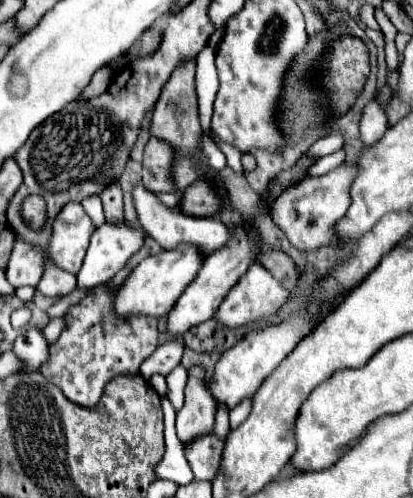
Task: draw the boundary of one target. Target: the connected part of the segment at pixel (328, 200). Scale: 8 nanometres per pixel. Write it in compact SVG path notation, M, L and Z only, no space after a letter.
M340 165L326 175L320 177L306 177L298 183L298 187L290 187L284 191L276 203L272 221L284 231L288 241L300 251L314 251L334 241L330 235L330 227L346 215L346 207L350 207L350 183L354 183L354 175L358 175L358 165Z

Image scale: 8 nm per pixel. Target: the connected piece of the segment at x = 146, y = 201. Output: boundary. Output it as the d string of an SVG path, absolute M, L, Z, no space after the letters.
M136 183L132 189L132 199L134 199L134 207L140 219L140 225L144 227L144 231L156 239L164 249L172 249L178 243L192 243L196 245L204 255L210 255L212 251L220 249L226 241L228 241L228 229L226 225L218 219L218 217L190 217L184 211L178 209L170 209L166 207L156 193L148 191L142 183Z

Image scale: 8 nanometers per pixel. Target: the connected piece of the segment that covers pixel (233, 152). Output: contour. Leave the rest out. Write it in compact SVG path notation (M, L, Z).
M212 133L212 141L216 143L216 147L226 155L226 161L228 161L228 165L238 173L238 175L242 175L244 173L244 169L242 169L242 163L240 163L240 157L242 157L242 153L236 149L236 147L230 147L230 143L222 143L214 133Z

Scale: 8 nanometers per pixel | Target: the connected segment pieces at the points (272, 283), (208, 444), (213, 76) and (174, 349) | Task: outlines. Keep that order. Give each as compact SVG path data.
M252 263L252 267L246 271L246 275L230 289L226 299L222 301L220 309L216 311L216 321L220 321L226 327L242 327L248 325L250 321L260 321L272 313L276 313L282 303L288 299L288 289L276 283L276 279L266 271L262 265Z
M208 433L190 443L184 443L182 447L184 447L186 461L194 471L194 477L198 481L214 481L214 475L218 473L222 461L224 441Z
M204 47L196 57L196 93L200 105L200 123L206 133L210 133L212 105L218 93L218 73L214 65L214 49Z
M170 339L162 345L156 347L154 355L150 355L150 359L146 359L146 363L142 363L140 367L140 375L144 379L150 379L150 375L154 373L160 373L160 375L168 375L182 359L182 353L184 353L184 343L182 339Z

